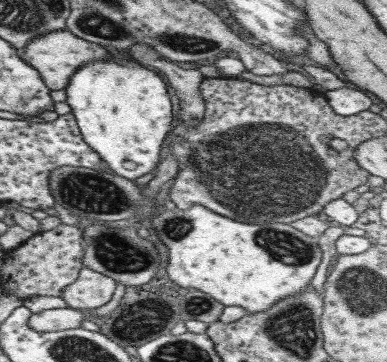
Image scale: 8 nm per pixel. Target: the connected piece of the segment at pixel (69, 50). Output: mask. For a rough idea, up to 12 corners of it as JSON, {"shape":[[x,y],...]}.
{"shape":[[69,30],[34,37],[17,51],[50,91],[81,65],[112,60]]}

